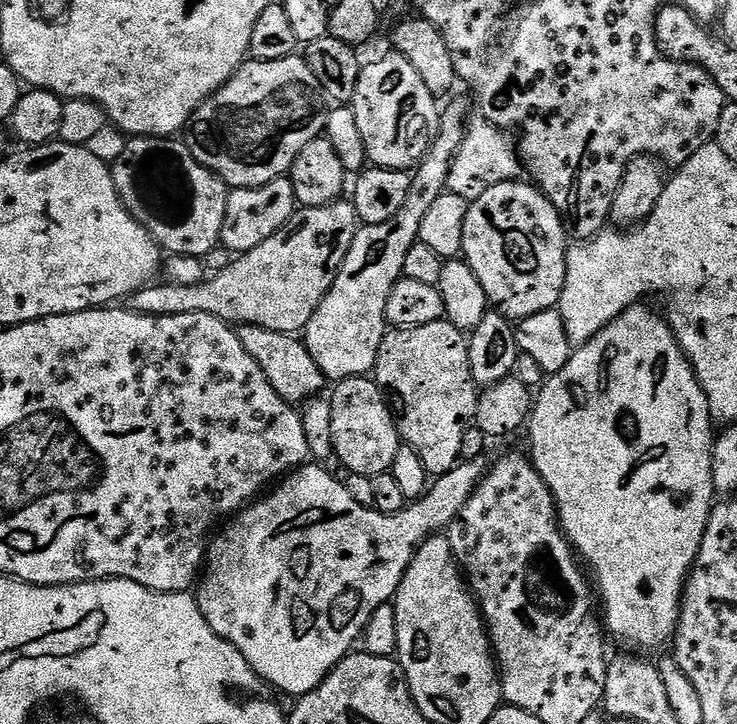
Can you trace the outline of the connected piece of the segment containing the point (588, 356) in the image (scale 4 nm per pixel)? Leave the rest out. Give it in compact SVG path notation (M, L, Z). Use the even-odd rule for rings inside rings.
M644 307L627 308L622 315L614 318L614 322L607 324L597 336L590 338L590 342L579 345L573 351L570 362L566 362L566 366L562 366L558 374L545 379L535 397L532 415L528 417L526 425L528 444L532 447L532 452L530 451L532 465L546 482L552 500L556 503L556 515L560 518L560 528L567 536L577 557L583 561L587 571L594 577L599 603L600 600L604 603L603 627L611 639L613 636L624 644L633 644L636 647L633 649L636 650L660 648L667 640L669 643L675 637L676 623L680 621L680 598L684 594L684 584L688 581L688 573L691 572L698 550L702 546L702 534L706 534L706 522L710 518L714 501L718 496L711 473L714 421L710 402L696 380L696 371L692 369L688 355L680 349L680 344L667 320L659 311L651 312Z

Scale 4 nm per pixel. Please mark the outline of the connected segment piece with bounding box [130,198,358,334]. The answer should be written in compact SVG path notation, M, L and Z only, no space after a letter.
M341 198L334 204L300 208L262 246L239 253L226 270L209 275L200 284L178 286L153 282L130 297L130 308L143 316L210 314L227 324L264 326L293 334L303 333L310 318L332 288L334 278L356 237L356 207Z

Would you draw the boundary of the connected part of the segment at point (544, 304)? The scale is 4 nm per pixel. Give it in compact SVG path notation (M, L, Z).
M517 178L502 182L498 186L490 186L490 190L486 190L486 194L482 194L477 200L469 203L466 222L462 226L462 259L468 263L470 270L474 270L474 275L477 276L478 282L482 282L482 290L486 290L486 298L489 305L499 312L501 316L505 316L506 319L513 322L530 318L530 314L542 314L542 310L550 310L559 305L560 295L566 282L566 262L568 261L570 247L570 236L566 231L566 221L560 215L559 210L553 206L552 201L535 184L531 182L523 184L522 181L523 179Z

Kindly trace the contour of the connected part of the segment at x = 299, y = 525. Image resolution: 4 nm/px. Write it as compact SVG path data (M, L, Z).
M466 460L457 463L456 467L451 468L446 475L435 477L431 481L428 491L420 499L411 501L398 514L382 514L367 504L354 502L354 498L350 498L347 483L343 479L335 480L324 469L327 467L321 466L319 463L308 462L287 473L271 491L253 500L247 508L235 513L211 537L206 548L206 563L203 565L202 575L199 577L198 587L194 592L198 606L202 610L202 618L206 618L206 622L210 622L210 630L214 630L214 634L218 634L218 638L226 638L226 642L233 644L242 654L242 658L246 658L246 662L250 662L250 666L257 672L261 680L275 689L277 693L289 692L292 698L299 698L308 692L313 692L324 680L324 677L331 672L332 667L353 651L354 645L352 643L355 640L357 643L361 639L370 614L374 614L374 610L378 610L378 606L389 603L395 597L402 578L406 574L414 554L420 549L420 545L429 536L447 529L448 525L456 519L456 515L462 510L462 506L466 506L466 502L472 496L472 491L480 485L484 478L486 464L480 460Z

